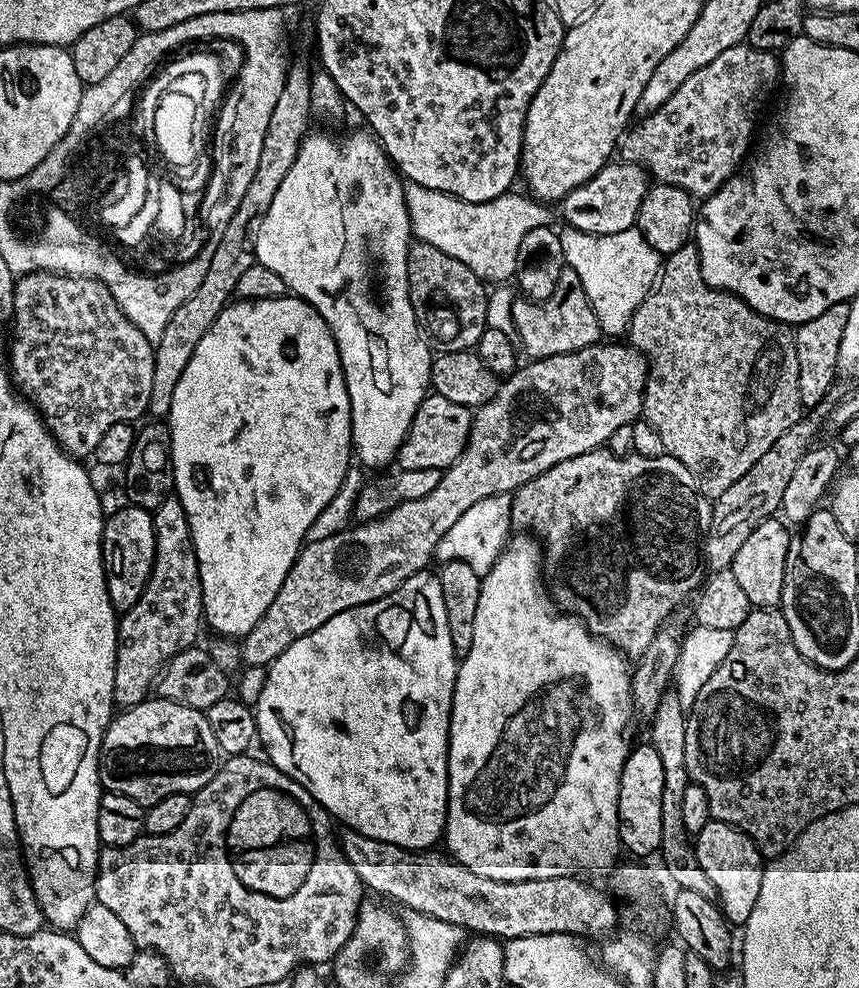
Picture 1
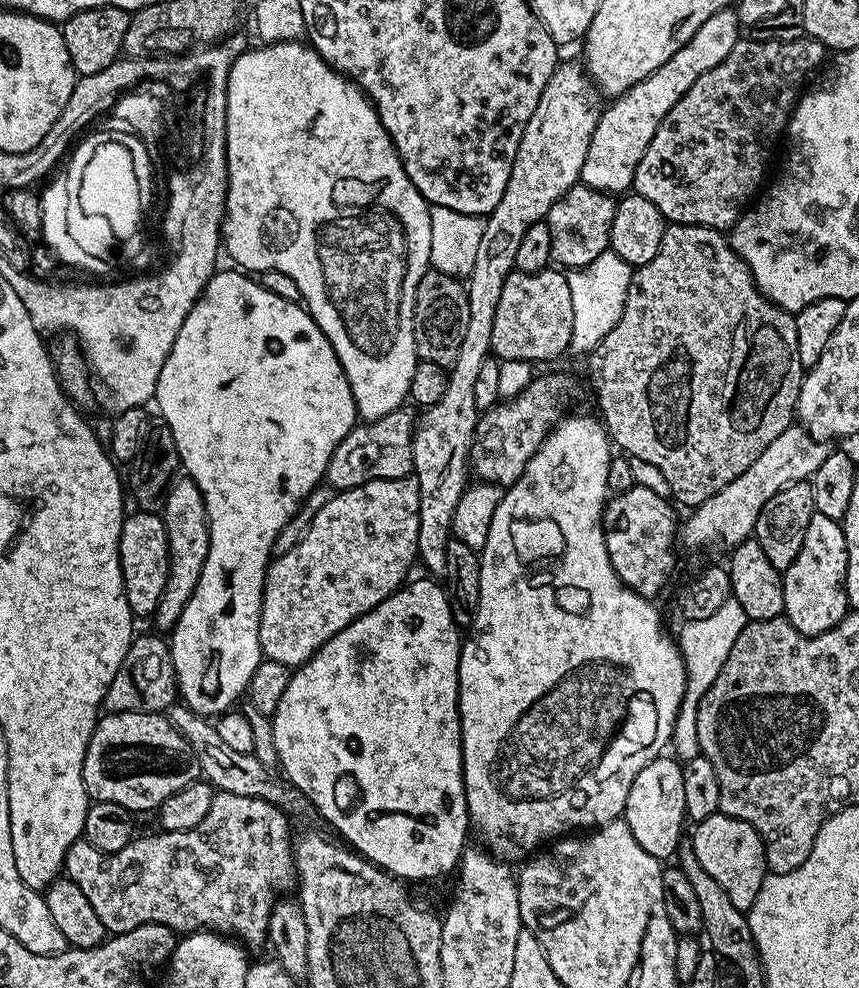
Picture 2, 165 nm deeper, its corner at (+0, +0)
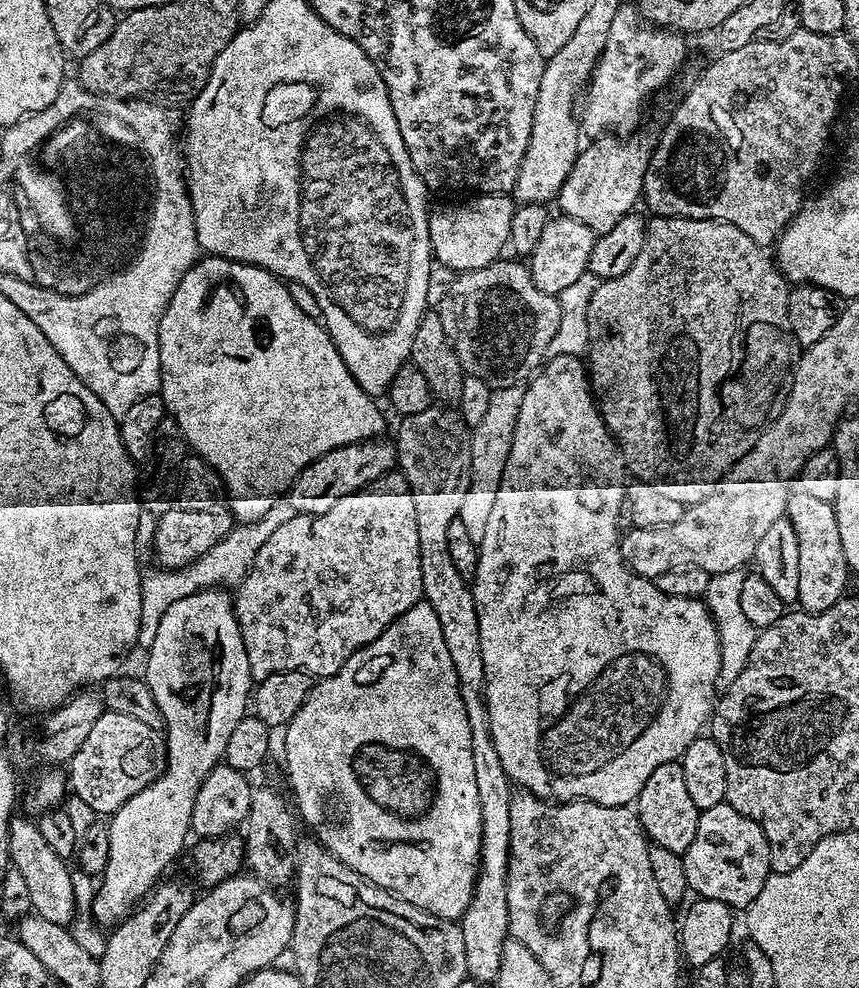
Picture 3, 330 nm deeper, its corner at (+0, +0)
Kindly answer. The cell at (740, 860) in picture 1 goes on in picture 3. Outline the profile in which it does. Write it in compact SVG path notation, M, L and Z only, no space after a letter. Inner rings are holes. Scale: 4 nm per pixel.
M726 802L701 811L694 842L682 855L689 889L697 897L717 900L733 910L749 908L772 872L770 846L766 834L762 834L762 826L738 814Z

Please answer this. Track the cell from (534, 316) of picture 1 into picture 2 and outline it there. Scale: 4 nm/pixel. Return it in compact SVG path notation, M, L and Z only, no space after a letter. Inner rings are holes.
M512 271L502 286L502 298L498 298L498 314L494 316L492 352L500 360L552 360L568 352L568 343L574 330L574 305L570 302L570 282L563 271L552 272Z

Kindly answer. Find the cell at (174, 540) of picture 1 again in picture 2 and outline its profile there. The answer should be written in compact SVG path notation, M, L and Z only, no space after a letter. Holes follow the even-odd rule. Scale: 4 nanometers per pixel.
M187 474L181 475L174 482L170 498L166 498L162 519L168 539L168 577L166 590L162 590L162 598L158 598L154 621L156 620L158 627L171 630L176 627L182 610L186 610L186 602L190 602L198 586L198 578L202 574L202 566L210 550L210 526L206 514L206 502L202 498L202 490L198 490L198 486Z

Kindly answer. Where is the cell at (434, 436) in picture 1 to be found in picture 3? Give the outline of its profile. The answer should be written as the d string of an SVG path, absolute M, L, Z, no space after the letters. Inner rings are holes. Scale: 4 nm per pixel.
M373 438L359 440L356 444L343 444L317 460L312 460L296 476L296 481L286 493L286 499L293 513L302 516L326 514L334 502L359 492L373 484L379 476L385 476L397 467L396 446L391 439Z

